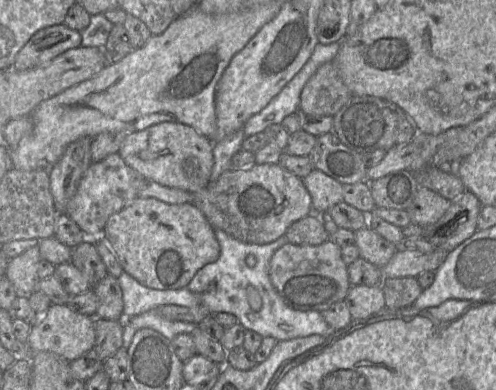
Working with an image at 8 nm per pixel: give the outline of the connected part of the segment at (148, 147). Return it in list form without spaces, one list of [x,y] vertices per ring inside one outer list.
[[[164,121],[130,132],[122,142],[118,153],[139,177],[162,186],[195,193],[210,182],[214,164],[213,143],[189,125]]]

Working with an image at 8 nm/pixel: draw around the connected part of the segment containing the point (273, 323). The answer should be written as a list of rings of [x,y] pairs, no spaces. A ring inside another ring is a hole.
[[[214,229],[214,232],[220,245],[220,256],[217,261],[201,268],[186,288],[152,289],[123,272],[118,277],[118,282],[122,289],[124,319],[130,319],[164,305],[204,306],[211,315],[233,314],[238,318],[239,324],[247,330],[252,330],[263,338],[273,337],[278,342],[310,335],[320,335],[326,338],[330,334],[331,328],[320,312],[292,310],[284,303],[271,283],[270,261],[280,247],[289,243],[285,236],[269,244],[249,244],[233,238],[223,230]],[[249,255],[256,258],[256,264],[253,267],[249,267],[245,262]],[[211,281],[215,282],[215,290],[209,291]]]

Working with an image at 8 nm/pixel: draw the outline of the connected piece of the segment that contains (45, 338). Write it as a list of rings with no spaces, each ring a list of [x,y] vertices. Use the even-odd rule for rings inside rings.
[[[51,304],[42,320],[31,326],[25,346],[30,352],[53,352],[72,362],[93,350],[95,345],[94,318],[71,310],[67,304]]]

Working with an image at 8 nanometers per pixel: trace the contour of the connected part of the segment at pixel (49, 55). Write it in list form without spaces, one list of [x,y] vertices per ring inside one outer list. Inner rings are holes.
[[[56,24],[38,30],[21,48],[12,68],[27,70],[49,63],[66,50],[81,46],[80,31],[65,24]]]

